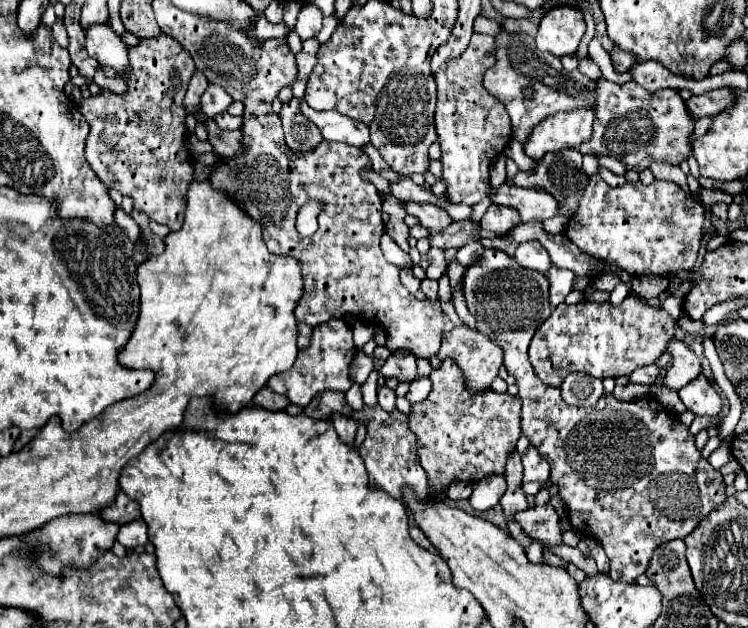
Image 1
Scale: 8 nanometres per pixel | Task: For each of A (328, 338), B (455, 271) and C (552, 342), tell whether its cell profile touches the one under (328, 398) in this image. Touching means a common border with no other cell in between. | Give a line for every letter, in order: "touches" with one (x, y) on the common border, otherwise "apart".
A: touches (322, 392)
B: apart
C: apart

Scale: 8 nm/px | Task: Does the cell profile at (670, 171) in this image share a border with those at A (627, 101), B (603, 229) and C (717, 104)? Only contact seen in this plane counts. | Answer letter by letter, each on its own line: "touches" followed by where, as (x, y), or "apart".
A: touches (664, 161)
B: touches (674, 183)
C: apart

